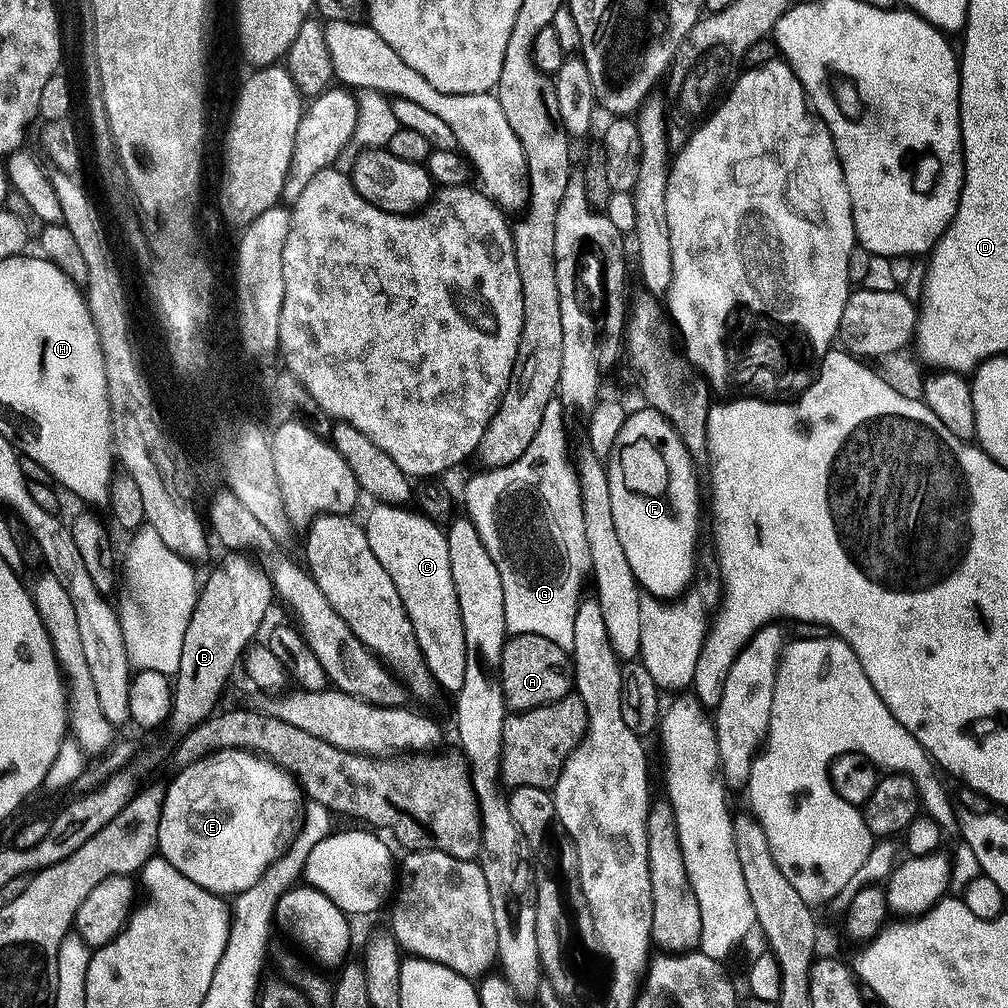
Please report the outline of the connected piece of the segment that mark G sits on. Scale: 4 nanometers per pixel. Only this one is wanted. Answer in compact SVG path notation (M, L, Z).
M554 399L550 402L550 406L546 406L546 418L542 422L542 430L538 430L538 438L534 438L534 446L530 446L530 450L526 450L526 454L518 462L514 462L505 468L493 468L491 470L481 471L481 476L476 476L468 484L468 493L465 494L464 500L468 503L468 512L466 512L467 519L474 522L474 526L478 530L478 534L482 534L482 542L486 546L486 550L490 550L490 558L494 558L494 566L498 566L498 574L502 574L502 590L506 598L506 622L508 623L508 630L512 636L525 636L526 634L538 634L542 638L550 638L550 642L554 642L558 646L571 650L574 646L574 622L576 621L576 612L579 610L582 603L582 595L580 596L580 587L584 584L584 576L586 580L586 573L591 569L592 559L590 558L590 546L586 542L586 518L584 517L584 507L582 506L582 498L580 497L580 479L578 477L577 469L568 461L568 424L564 421L566 409L559 399Z

